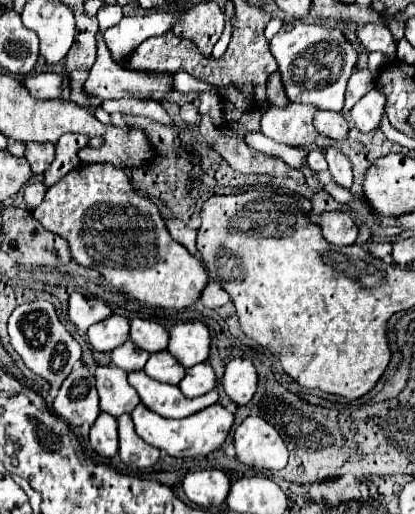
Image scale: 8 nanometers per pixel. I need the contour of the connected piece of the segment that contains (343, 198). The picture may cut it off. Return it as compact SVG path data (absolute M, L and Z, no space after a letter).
M327 183L327 185L321 185L321 189L325 191L325 193L329 193L335 201L339 201L339 203L349 203L351 201L351 195L349 195L349 191L347 189L341 189L337 183Z

